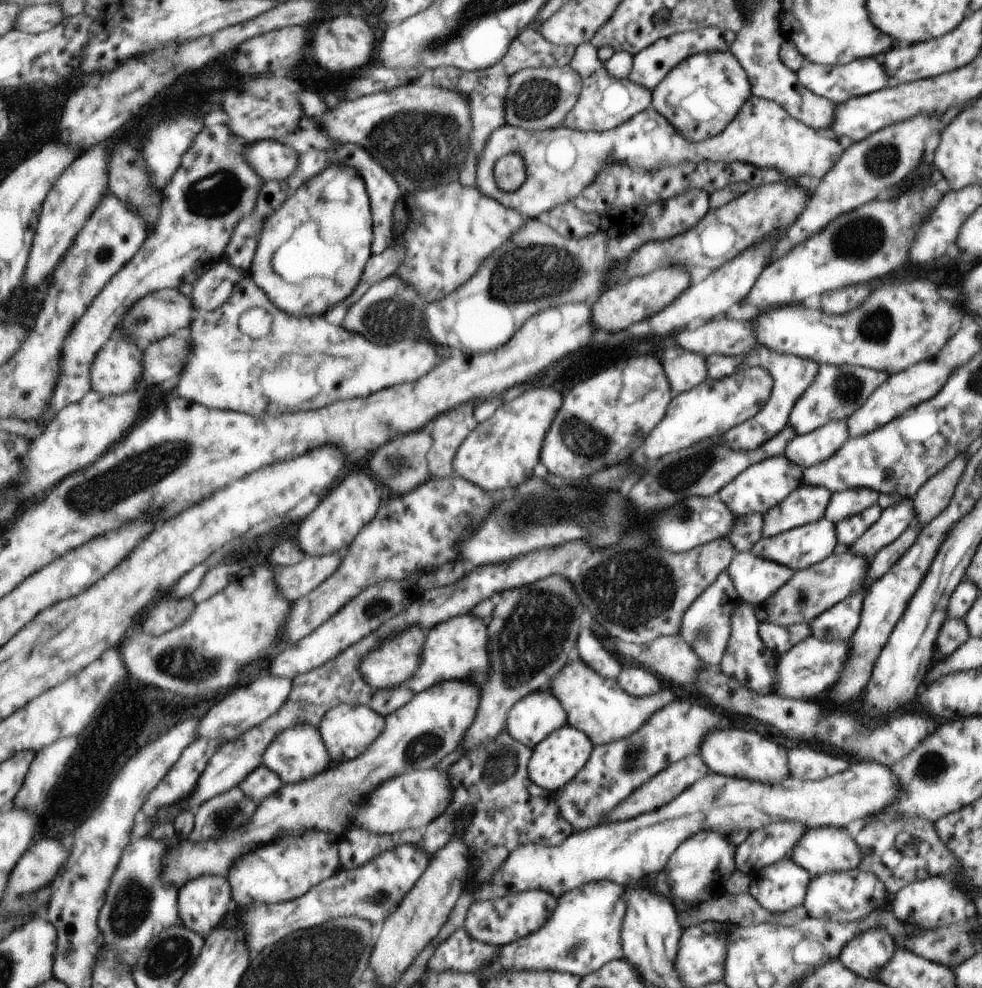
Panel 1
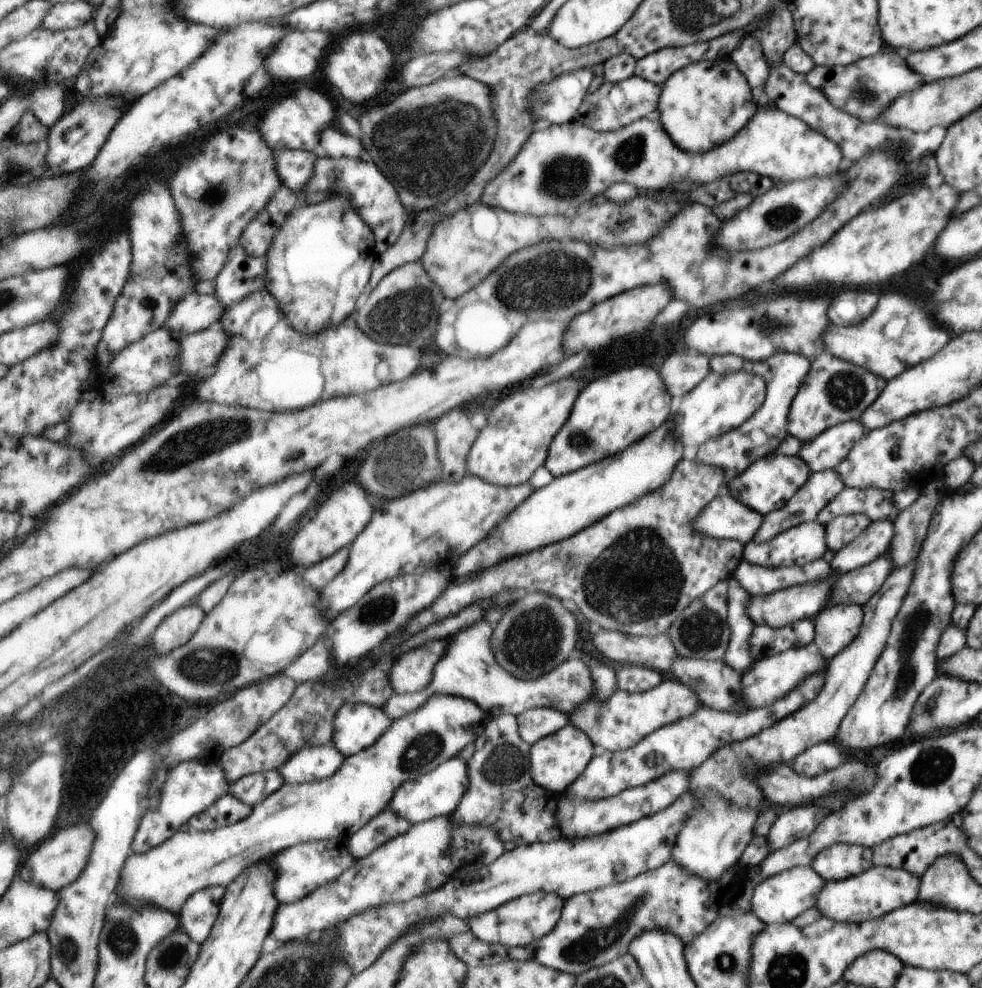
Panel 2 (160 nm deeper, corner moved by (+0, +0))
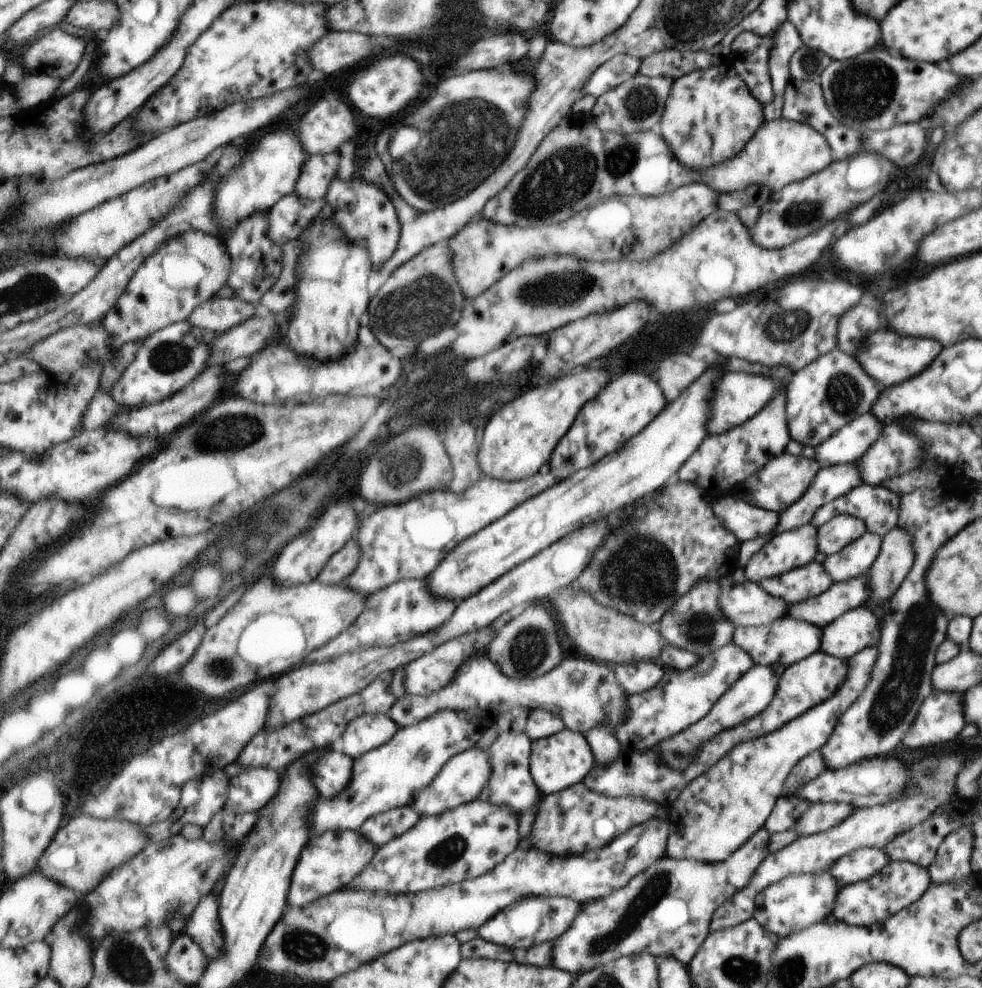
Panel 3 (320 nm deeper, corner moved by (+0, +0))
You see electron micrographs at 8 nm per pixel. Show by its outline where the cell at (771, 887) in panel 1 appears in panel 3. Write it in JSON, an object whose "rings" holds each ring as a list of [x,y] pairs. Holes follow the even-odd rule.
{"rings":[[[827,871],[787,875],[781,881],[767,885],[757,894],[752,915],[768,931],[784,937],[815,923],[823,923],[823,919],[827,918],[834,908],[839,888],[839,884]]]}

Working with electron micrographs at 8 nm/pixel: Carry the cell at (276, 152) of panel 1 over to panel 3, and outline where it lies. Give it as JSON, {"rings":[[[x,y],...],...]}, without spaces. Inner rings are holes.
{"rings":[[[319,154],[303,163],[301,178],[297,182],[297,194],[309,200],[323,200],[333,178],[339,172],[341,154]]]}

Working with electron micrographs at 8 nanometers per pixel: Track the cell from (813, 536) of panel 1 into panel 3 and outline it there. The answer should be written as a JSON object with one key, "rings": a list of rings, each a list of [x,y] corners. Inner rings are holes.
{"rings":[[[809,523],[788,531],[777,532],[767,539],[741,568],[745,574],[744,580],[758,583],[763,579],[778,577],[791,569],[801,568],[810,563],[818,551],[817,534],[817,528]]]}

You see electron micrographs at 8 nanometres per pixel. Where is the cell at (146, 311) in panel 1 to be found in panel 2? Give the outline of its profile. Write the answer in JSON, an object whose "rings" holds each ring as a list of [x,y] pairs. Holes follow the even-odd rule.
{"rings":[[[192,291],[177,302],[163,328],[184,335],[199,333],[215,322],[221,323],[226,313],[226,307],[217,296]]]}

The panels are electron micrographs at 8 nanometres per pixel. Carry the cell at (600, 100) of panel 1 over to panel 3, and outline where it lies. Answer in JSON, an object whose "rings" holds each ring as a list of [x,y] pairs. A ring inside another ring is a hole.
{"rings":[[[636,73],[615,88],[598,95],[595,108],[591,110],[591,114],[595,118],[594,122],[602,131],[620,132],[621,134],[656,130],[671,88],[673,88],[671,78],[663,78],[663,76],[649,78]]]}

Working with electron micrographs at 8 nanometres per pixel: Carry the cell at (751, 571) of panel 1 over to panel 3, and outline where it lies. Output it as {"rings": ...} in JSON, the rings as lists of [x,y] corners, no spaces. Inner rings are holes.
{"rings":[[[811,561],[801,568],[791,569],[778,577],[758,582],[767,594],[783,599],[787,604],[809,601],[825,593],[833,584],[821,564]]]}

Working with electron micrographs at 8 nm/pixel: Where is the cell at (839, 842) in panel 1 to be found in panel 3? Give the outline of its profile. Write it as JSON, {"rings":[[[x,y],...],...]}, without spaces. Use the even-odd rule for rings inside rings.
{"rings":[[[862,848],[838,858],[828,870],[839,887],[866,881],[889,864],[889,856],[882,849]]]}

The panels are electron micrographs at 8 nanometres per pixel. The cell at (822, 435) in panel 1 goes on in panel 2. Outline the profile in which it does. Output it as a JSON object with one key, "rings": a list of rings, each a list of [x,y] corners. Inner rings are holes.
{"rings":[[[858,420],[846,421],[826,429],[818,437],[808,442],[802,442],[802,449],[798,451],[797,458],[801,458],[811,472],[834,469],[847,457],[850,450],[865,436],[866,428]]]}

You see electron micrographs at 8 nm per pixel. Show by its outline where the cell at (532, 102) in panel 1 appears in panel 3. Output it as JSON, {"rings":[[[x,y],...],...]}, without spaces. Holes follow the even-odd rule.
{"rings":[[[616,55],[610,61],[600,65],[598,69],[587,78],[583,87],[583,94],[598,95],[615,88],[621,82],[632,78],[638,73],[640,60],[630,55]]]}

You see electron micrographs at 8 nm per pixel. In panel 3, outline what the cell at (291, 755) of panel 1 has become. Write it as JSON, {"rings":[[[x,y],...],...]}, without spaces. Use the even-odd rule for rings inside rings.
{"rings":[[[327,750],[312,767],[315,784],[325,798],[335,798],[351,784],[354,776],[354,758],[339,751]]]}

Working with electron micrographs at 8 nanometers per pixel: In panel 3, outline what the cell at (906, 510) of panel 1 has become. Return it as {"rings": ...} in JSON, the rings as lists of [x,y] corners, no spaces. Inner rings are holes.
{"rings":[[[865,532],[838,553],[824,558],[821,566],[835,583],[867,576],[881,552],[881,536]]]}

